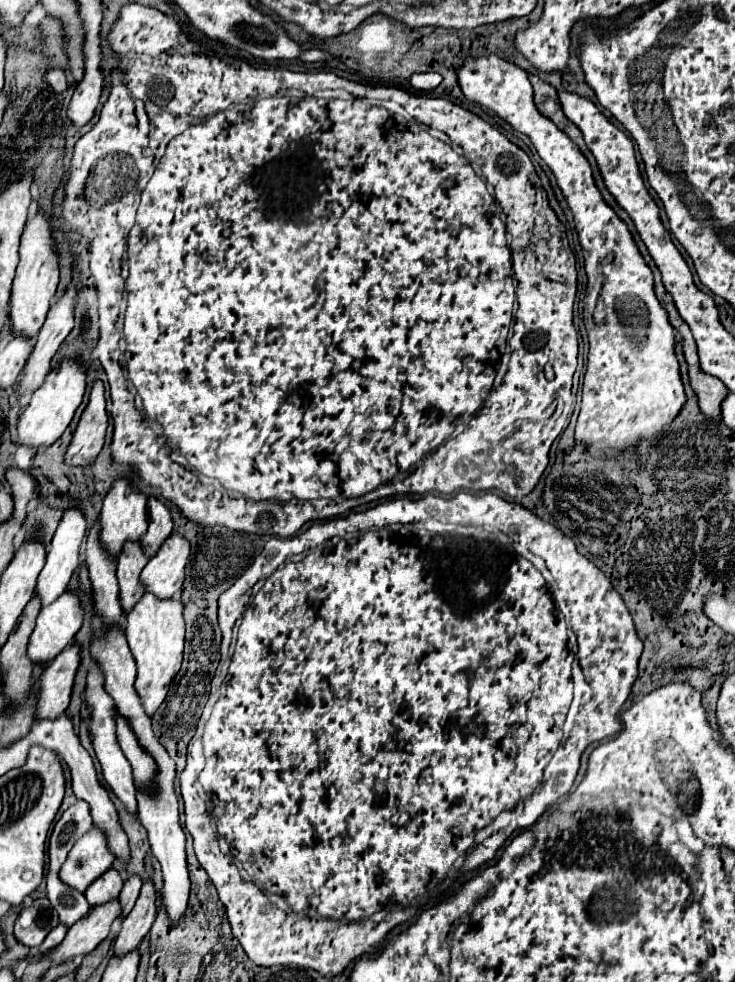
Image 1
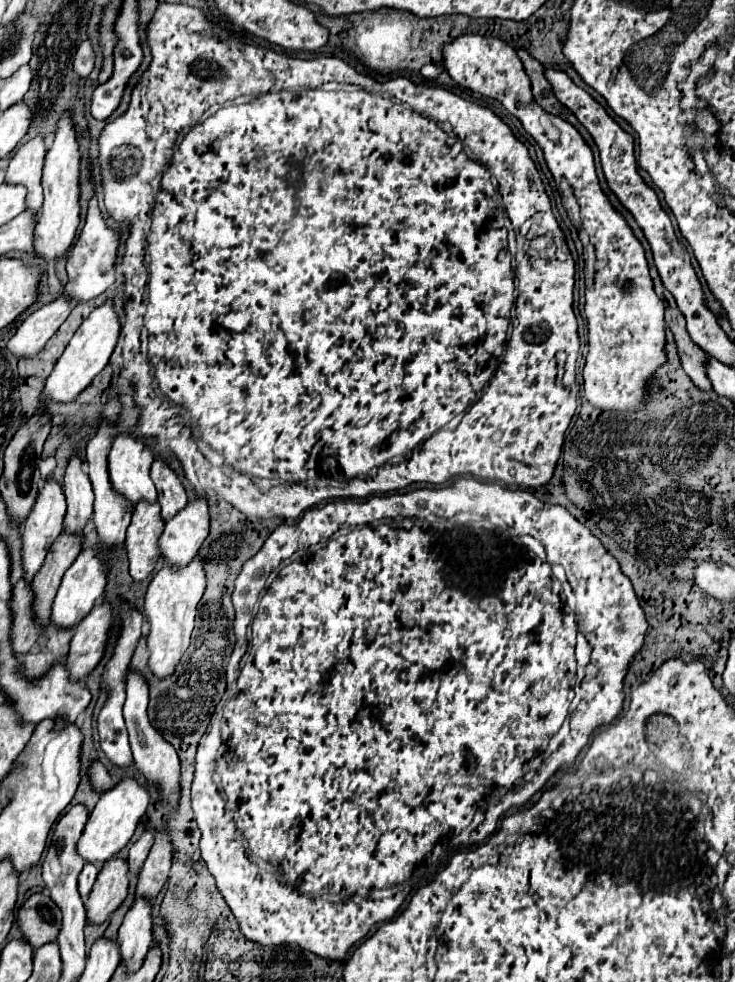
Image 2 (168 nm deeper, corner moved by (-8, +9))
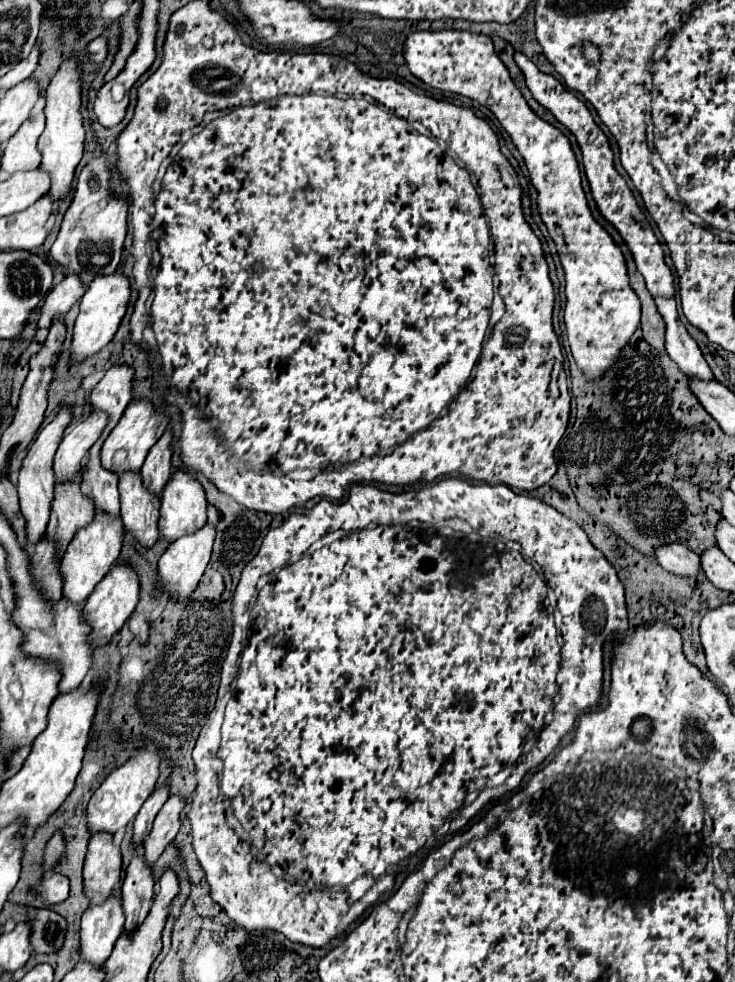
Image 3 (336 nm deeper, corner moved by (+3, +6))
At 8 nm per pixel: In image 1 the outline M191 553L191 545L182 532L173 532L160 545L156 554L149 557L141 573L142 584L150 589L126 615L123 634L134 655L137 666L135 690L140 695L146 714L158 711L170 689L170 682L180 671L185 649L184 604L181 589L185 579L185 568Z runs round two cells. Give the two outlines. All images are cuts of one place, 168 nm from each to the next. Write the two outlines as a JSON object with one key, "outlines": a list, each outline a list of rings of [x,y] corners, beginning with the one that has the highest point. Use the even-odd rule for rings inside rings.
{"outlines":[[[[173,532],[160,545],[156,554],[149,557],[141,573],[142,584],[160,599],[175,598],[181,595],[185,579],[185,568],[191,553],[191,545],[182,532]]],[[[145,593],[126,615],[123,634],[137,666],[135,690],[140,695],[146,714],[158,711],[170,689],[170,682],[180,671],[185,649],[184,604],[181,597],[160,599]]]]}

